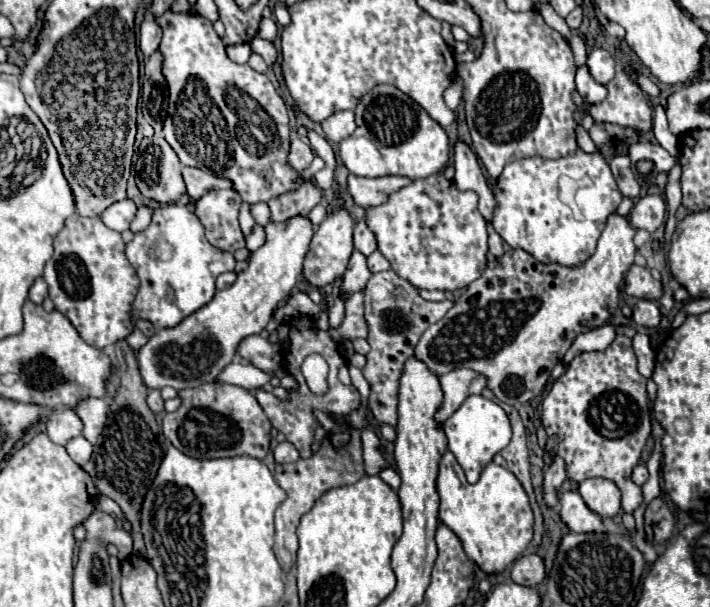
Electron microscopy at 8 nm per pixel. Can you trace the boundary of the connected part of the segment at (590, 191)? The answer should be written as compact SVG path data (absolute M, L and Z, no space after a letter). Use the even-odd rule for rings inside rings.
M576 150L568 158L546 160L546 158L528 158L516 160L504 166L496 182L496 216L494 230L512 246L522 248L532 254L538 262L558 262L558 264L580 264L592 256L596 240L604 230L606 218L616 212L622 192L610 172L608 160L600 150L588 154ZM560 178L572 178L574 186L570 198L560 198Z

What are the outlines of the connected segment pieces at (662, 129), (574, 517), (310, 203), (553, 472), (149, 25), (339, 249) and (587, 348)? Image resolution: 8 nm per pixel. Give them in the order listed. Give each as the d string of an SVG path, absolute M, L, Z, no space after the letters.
M661 105L654 108L652 131L657 142L676 158L679 152L678 136L669 131L665 109Z
M564 492L560 516L572 532L606 532L604 520L592 512L578 492Z
M304 182L298 190L286 192L271 199L267 204L273 222L286 222L294 216L308 216L310 210L320 202L322 192L312 184Z
M554 456L552 464L546 468L544 472L544 500L548 506L556 504L556 488L560 488L560 484L564 484L566 480L566 464L560 456Z
M146 18L142 22L142 28L140 28L140 50L142 50L142 54L146 58L150 54L154 54L160 46L160 40L162 40L162 28L158 26L158 22L154 18Z
M344 208L332 212L318 226L318 230L312 236L310 250L308 250L306 260L304 260L304 272L302 272L302 278L308 286L324 288L326 284L332 284L334 280L338 280L344 274L344 270L348 266L348 260L350 260L350 254L354 250L354 246L352 246L352 228L354 228L352 218Z
M604 324L600 328L594 328L586 334L580 334L576 336L576 340L572 342L572 346L568 348L568 352L564 354L564 364L570 364L574 356L582 354L582 352L592 352L592 350L604 350L608 348L608 344L612 344L616 336L616 328L610 326L610 324Z

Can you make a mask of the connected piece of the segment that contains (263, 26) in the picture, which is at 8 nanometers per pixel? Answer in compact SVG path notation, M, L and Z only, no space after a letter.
M262 18L260 22L260 32L258 36L260 38L266 38L266 40L274 40L278 34L278 28L276 28L276 22L272 18Z

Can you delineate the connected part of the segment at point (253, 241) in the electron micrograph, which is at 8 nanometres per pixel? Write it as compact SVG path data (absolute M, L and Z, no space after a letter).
M254 226L252 234L246 238L246 248L250 252L256 252L262 244L264 244L264 230L262 230L262 226Z

